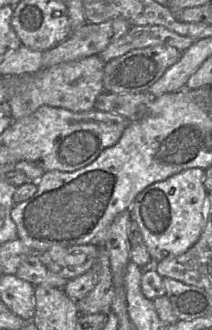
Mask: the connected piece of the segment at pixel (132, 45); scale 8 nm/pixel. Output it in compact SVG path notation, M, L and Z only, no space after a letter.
M132 26L124 36L109 44L98 56L104 63L108 63L132 50L159 45L173 46L183 53L196 42L163 26Z

